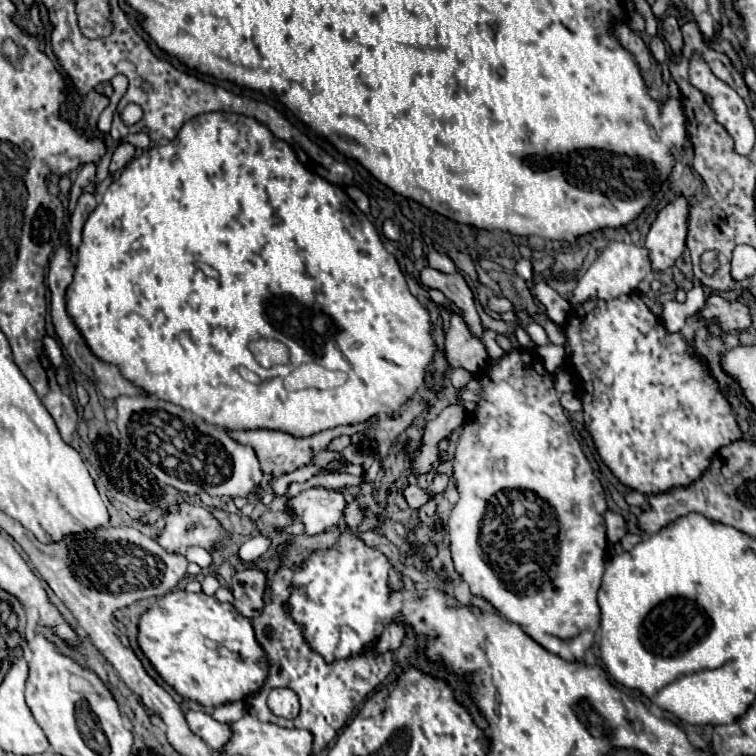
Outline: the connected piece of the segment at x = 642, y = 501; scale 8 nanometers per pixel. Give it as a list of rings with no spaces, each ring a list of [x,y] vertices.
[[[630,491],[626,496],[625,496],[625,501],[630,505],[630,506],[636,506],[641,508],[642,510],[647,510],[650,508],[646,496],[643,494],[636,492],[636,491]]]

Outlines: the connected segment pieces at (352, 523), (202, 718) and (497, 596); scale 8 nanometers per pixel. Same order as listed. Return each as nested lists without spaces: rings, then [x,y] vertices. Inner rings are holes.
[[[353,501],[344,508],[344,522],[350,528],[358,528],[364,520],[366,520],[366,508],[357,501]]]
[[[186,712],[186,720],[190,730],[200,736],[212,750],[222,750],[232,738],[230,724],[222,724],[204,712]]]
[[[518,348],[504,352],[498,362],[486,368],[480,384],[480,400],[462,424],[452,462],[460,496],[448,520],[456,572],[468,582],[474,596],[486,600],[508,622],[516,622],[538,644],[544,644],[564,660],[582,660],[594,642],[600,622],[596,596],[608,558],[604,488],[564,416],[552,374],[546,372],[536,354]],[[500,490],[534,492],[546,504],[488,504]]]

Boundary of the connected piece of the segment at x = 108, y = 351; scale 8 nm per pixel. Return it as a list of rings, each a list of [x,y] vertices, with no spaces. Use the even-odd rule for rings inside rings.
[[[226,112],[202,114],[188,120],[172,142],[144,150],[142,156],[134,158],[124,168],[122,176],[108,186],[102,202],[84,224],[84,236],[78,248],[76,276],[66,290],[66,310],[96,358],[118,366],[120,374],[142,388],[146,394],[182,406],[184,410],[194,412],[198,418],[226,430],[268,428],[282,430],[292,436],[312,436],[320,430],[340,424],[364,422],[378,412],[396,416],[400,406],[406,404],[418,390],[426,374],[424,368],[426,364],[430,364],[430,358],[434,354],[428,312],[410,294],[396,258],[384,250],[376,228],[358,210],[358,206],[340,188],[308,172],[298,162],[294,150],[284,140],[278,140],[272,132],[268,132],[264,124],[248,116]],[[260,336],[270,336],[284,342],[290,348],[292,362],[288,366],[274,366],[270,370],[258,366],[252,352],[248,350],[248,342]],[[314,360],[318,360],[318,364],[322,364],[324,368],[346,372],[346,384],[332,390],[292,390],[288,382],[292,374],[290,372],[296,370],[296,366]]]

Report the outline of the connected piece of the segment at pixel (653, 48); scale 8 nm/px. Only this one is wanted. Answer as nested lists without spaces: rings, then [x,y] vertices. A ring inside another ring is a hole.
[[[652,38],[652,40],[650,40],[650,52],[652,52],[652,56],[656,58],[656,62],[660,62],[660,64],[664,64],[664,62],[668,60],[668,56],[666,56],[666,46],[664,46],[662,38]]]

